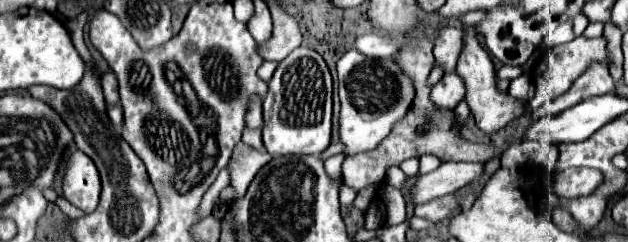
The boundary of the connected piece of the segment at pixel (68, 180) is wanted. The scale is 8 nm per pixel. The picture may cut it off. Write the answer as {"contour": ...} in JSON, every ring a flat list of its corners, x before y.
{"contour":[[72,151,66,159,66,169,62,177,62,193,70,197,70,203,92,213,100,199,100,175,96,165,80,151]]}

